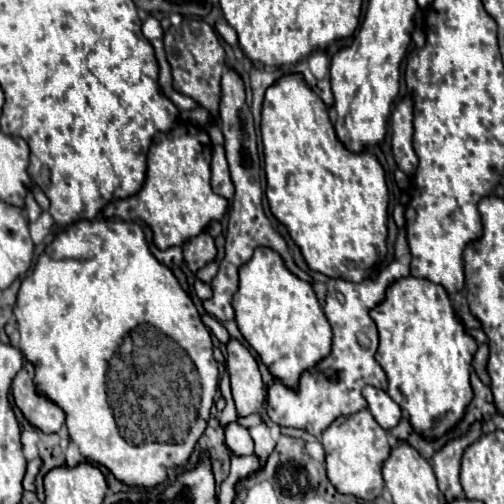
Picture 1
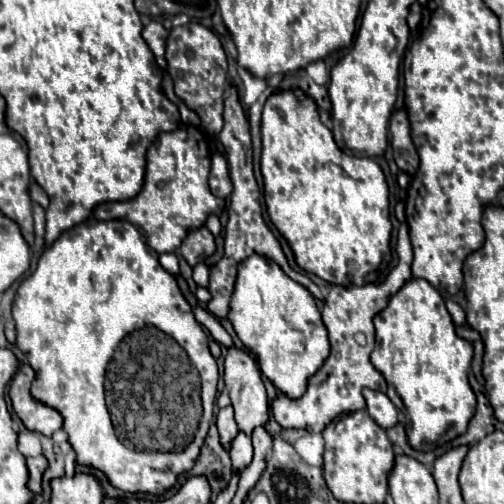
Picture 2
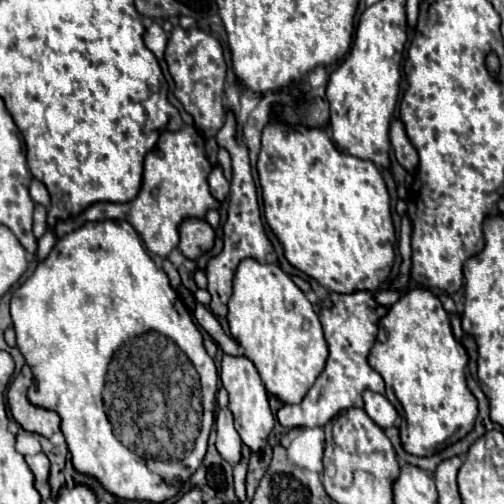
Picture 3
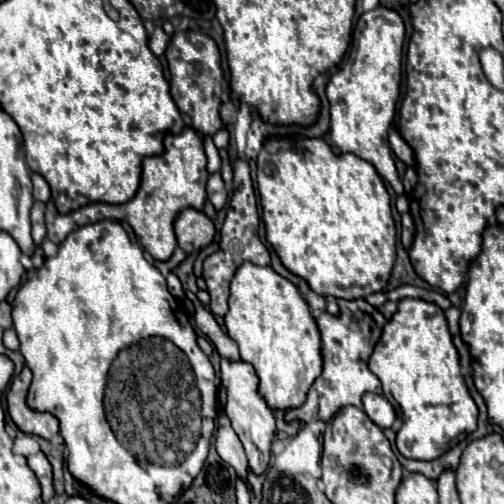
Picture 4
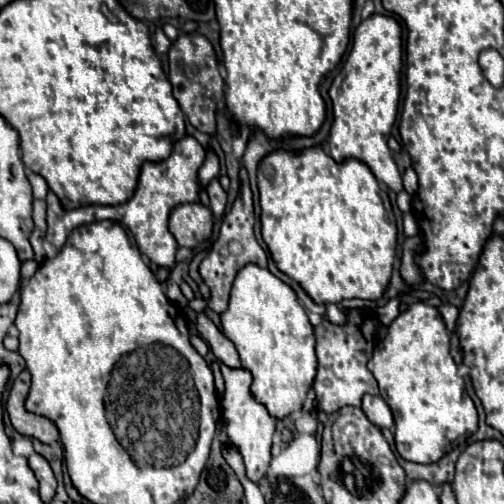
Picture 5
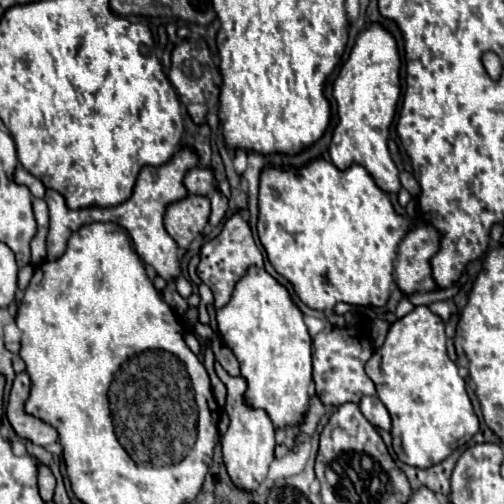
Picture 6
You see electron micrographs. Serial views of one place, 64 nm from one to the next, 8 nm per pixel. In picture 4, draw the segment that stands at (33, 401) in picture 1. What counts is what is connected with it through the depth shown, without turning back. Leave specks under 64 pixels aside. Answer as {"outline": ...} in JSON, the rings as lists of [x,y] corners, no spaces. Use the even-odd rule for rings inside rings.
{"outline":[[[24,370],[20,376],[12,380],[12,386],[6,396],[6,406],[12,422],[18,426],[24,434],[34,434],[44,440],[50,440],[58,434],[58,420],[52,414],[42,414],[36,410],[30,410],[26,406],[26,394],[30,388],[30,372]]]}

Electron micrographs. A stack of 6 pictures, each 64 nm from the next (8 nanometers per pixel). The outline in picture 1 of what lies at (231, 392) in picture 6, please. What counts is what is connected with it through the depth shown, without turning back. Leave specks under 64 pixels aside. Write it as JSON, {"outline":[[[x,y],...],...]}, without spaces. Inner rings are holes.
{"outline":[[[230,340],[226,366],[238,416],[244,418],[250,414],[258,414],[264,404],[264,384],[256,358],[246,346],[236,340]]]}

